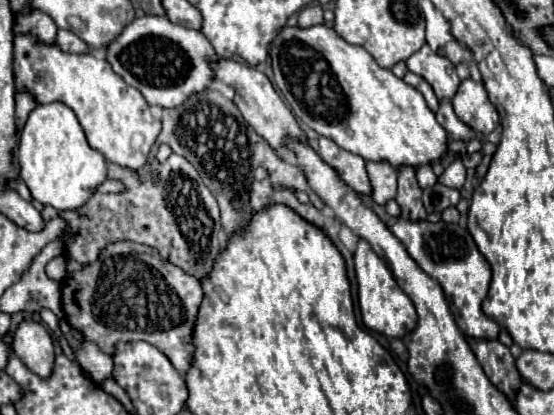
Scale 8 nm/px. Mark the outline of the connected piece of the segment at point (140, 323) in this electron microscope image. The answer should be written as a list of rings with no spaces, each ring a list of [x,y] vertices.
[[[108,243],[94,263],[82,265],[80,271],[70,273],[62,279],[62,311],[72,329],[76,329],[86,341],[96,343],[104,353],[114,355],[114,347],[120,341],[146,341],[156,345],[172,365],[184,375],[192,361],[192,343],[190,335],[196,323],[196,313],[202,301],[200,281],[192,275],[186,275],[174,263],[164,261],[154,247],[146,247],[142,243]]]

